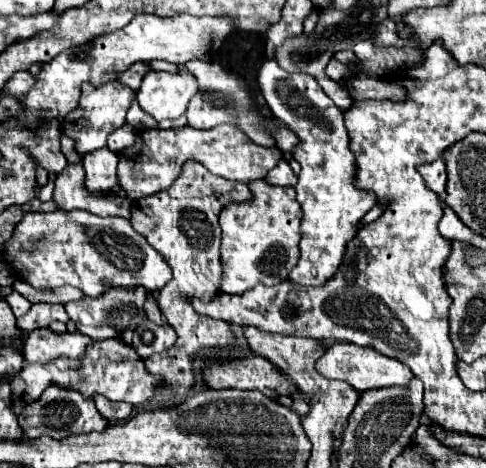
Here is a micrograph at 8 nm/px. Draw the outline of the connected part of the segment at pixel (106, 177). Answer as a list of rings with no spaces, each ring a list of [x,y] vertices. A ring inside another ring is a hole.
[[[108,147],[88,153],[88,157],[84,157],[86,189],[108,193],[112,187],[116,187],[118,185],[116,165],[118,165],[118,155],[112,153]]]

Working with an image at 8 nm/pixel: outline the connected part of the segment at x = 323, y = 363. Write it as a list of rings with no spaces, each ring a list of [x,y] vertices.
[[[334,343],[318,361],[316,371],[324,375],[326,379],[340,379],[352,385],[356,391],[368,391],[378,387],[390,387],[390,385],[406,385],[414,375],[408,367],[404,367],[400,361],[392,361],[390,357],[384,357],[382,353],[376,353],[372,347],[360,347],[354,343]]]

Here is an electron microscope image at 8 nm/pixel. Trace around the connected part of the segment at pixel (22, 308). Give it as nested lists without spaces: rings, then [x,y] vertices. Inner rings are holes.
[[[10,293],[10,295],[6,297],[6,303],[12,307],[12,311],[14,311],[16,317],[22,317],[22,315],[28,313],[28,309],[32,307],[32,303],[30,303],[28,299],[24,299],[20,293]]]

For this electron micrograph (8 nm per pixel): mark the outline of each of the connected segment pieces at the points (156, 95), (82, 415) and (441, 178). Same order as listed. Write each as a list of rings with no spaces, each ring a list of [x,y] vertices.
[[[180,67],[180,73],[150,71],[144,77],[136,97],[148,115],[162,121],[180,117],[196,93],[196,79],[184,67]]]
[[[52,385],[52,389],[44,391],[44,397],[40,397],[40,401],[24,409],[24,413],[18,417],[18,425],[32,439],[40,435],[66,437],[66,435],[78,435],[78,433],[90,433],[90,431],[104,431],[108,421],[100,417],[92,399],[80,397],[80,393],[72,393],[72,389],[56,389],[56,385]]]
[[[436,159],[432,163],[420,165],[418,173],[422,175],[426,187],[432,189],[440,197],[440,201],[444,201],[444,193],[446,193],[446,165],[444,165],[444,159]]]

